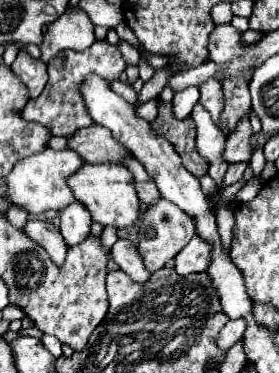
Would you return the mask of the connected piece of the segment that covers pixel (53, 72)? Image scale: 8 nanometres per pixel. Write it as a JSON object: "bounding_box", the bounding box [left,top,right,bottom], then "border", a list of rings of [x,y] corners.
{"bounding_box":[21,40,127,136],"border":[[[97,40],[93,46],[89,46],[87,50],[81,50],[81,52],[77,52],[77,50],[59,52],[53,60],[47,62],[47,72],[49,72],[47,86],[39,98],[27,102],[27,106],[21,112],[23,120],[37,122],[37,124],[49,128],[49,132],[53,136],[71,136],[75,130],[91,126],[93,124],[91,116],[87,114],[87,110],[83,106],[83,98],[79,94],[79,82],[91,72],[113,82],[115,78],[119,78],[119,74],[125,70],[125,66],[127,64],[125,64],[119,48],[111,46],[107,40]]]}

